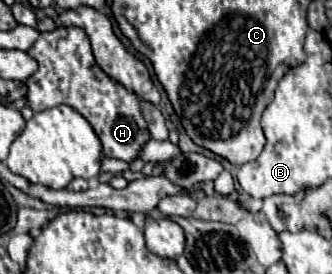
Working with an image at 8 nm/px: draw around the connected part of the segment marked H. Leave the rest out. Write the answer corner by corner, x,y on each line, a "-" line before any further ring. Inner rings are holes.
70,26
42,32
28,54
38,62
38,70
24,82
28,88
26,100
34,112
68,104
90,122
102,142
104,156
120,158
124,162
138,158
138,150
150,138
140,112
140,98
102,72
92,56
90,40
82,28

